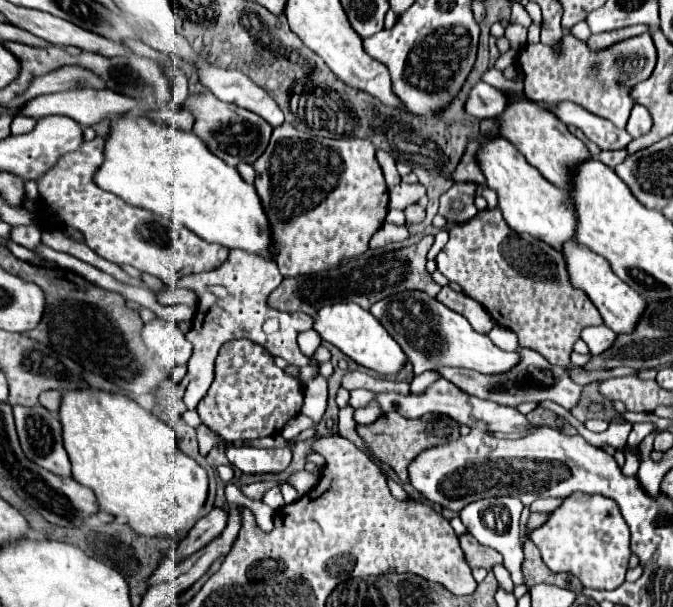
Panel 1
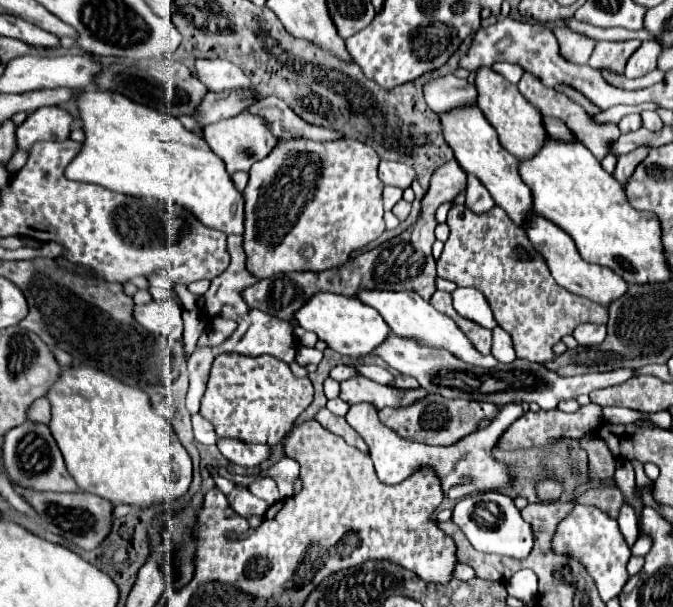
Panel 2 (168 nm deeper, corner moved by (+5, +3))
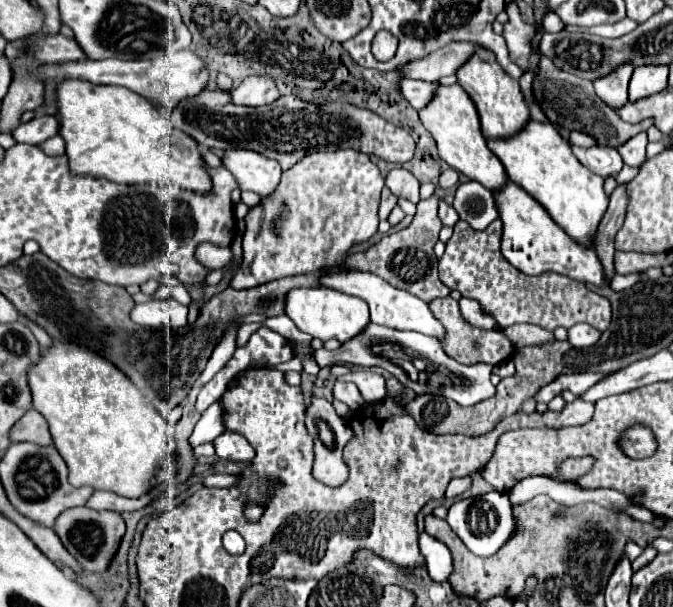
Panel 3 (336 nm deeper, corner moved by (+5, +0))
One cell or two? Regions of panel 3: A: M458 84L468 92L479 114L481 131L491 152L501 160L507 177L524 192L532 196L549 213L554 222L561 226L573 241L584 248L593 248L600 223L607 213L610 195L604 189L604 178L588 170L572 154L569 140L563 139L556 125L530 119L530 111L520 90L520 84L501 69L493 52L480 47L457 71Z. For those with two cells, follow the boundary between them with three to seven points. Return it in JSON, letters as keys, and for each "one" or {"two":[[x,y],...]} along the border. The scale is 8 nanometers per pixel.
{"A":{"two":[[529,118],[516,134],[503,139],[492,138],[488,140]]}}

